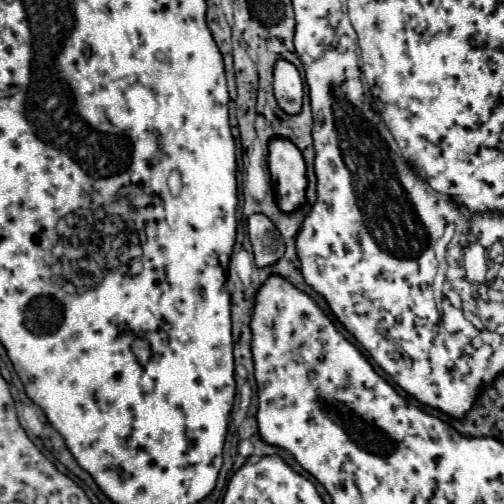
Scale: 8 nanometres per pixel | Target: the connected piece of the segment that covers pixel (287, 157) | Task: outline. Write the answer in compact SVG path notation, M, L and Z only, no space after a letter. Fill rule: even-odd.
M274 138L270 142L270 176L276 192L278 208L282 212L294 212L306 202L306 164L300 150L284 138Z

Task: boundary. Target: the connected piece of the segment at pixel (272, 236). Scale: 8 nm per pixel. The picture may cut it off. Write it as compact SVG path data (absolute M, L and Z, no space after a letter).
M252 214L248 220L248 234L254 248L254 262L258 268L276 264L284 256L286 244L280 232L264 214Z

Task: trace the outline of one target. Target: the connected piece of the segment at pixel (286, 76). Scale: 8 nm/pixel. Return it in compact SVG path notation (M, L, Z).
M278 60L274 68L274 96L286 114L298 114L302 108L302 78L294 64Z

